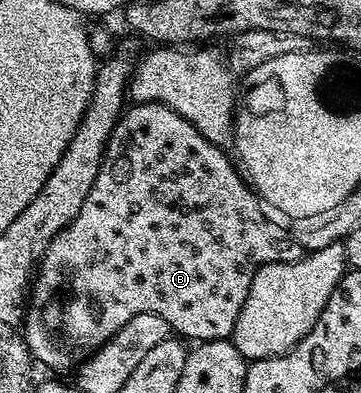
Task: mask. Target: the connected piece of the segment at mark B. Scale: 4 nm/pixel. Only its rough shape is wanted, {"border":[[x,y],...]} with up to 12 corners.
{"border":[[178,111],[121,112],[22,336],[80,364],[134,315],[231,338],[302,256]]}

